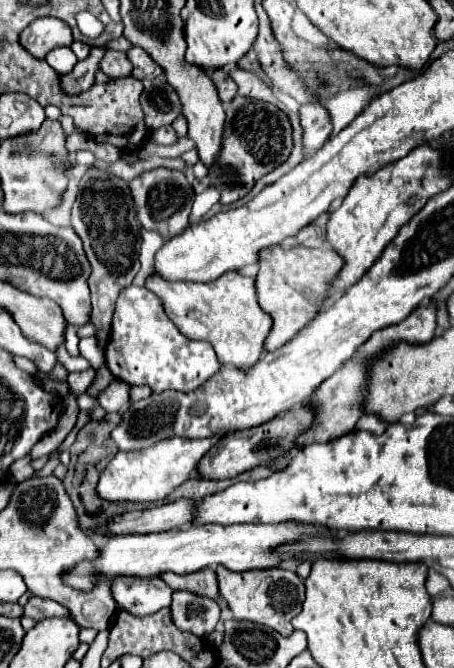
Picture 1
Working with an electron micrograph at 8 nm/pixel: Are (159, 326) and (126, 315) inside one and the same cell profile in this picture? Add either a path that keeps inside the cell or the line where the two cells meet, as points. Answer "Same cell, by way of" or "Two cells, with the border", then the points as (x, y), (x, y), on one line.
Same cell, by way of (133, 320)

